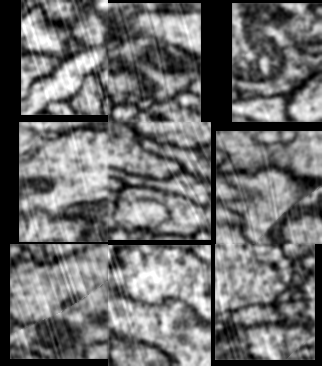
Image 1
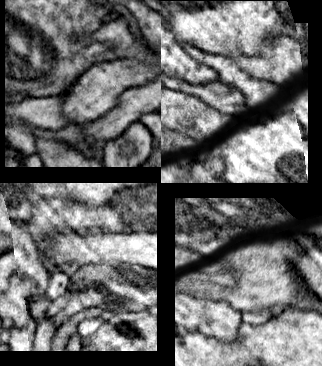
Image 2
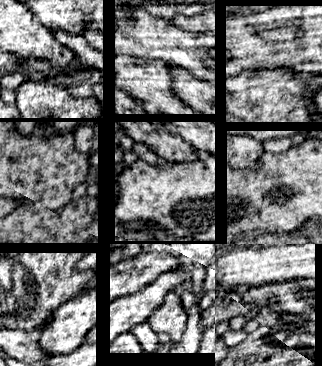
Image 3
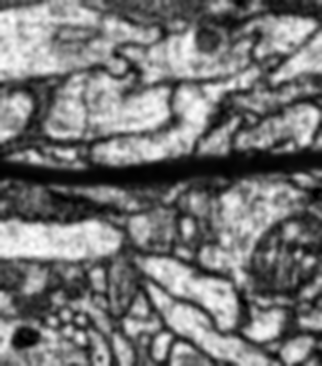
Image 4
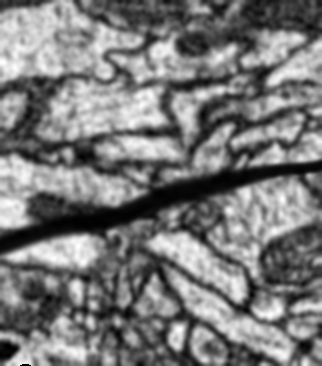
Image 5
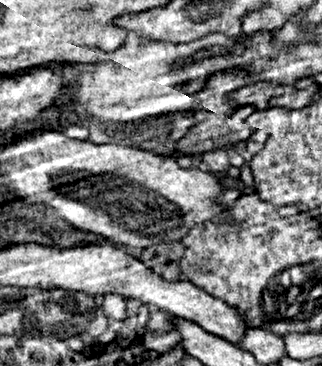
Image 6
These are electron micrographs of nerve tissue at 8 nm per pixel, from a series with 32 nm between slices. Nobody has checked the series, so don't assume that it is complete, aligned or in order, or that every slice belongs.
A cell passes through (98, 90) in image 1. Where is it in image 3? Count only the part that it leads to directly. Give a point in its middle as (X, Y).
(170, 318)

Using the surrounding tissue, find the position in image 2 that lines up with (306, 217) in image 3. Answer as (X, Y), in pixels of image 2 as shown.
(117, 189)

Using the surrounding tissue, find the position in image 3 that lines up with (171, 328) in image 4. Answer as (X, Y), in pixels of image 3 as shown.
(137, 323)

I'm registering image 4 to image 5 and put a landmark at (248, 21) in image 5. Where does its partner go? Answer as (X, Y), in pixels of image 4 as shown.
(264, 9)

